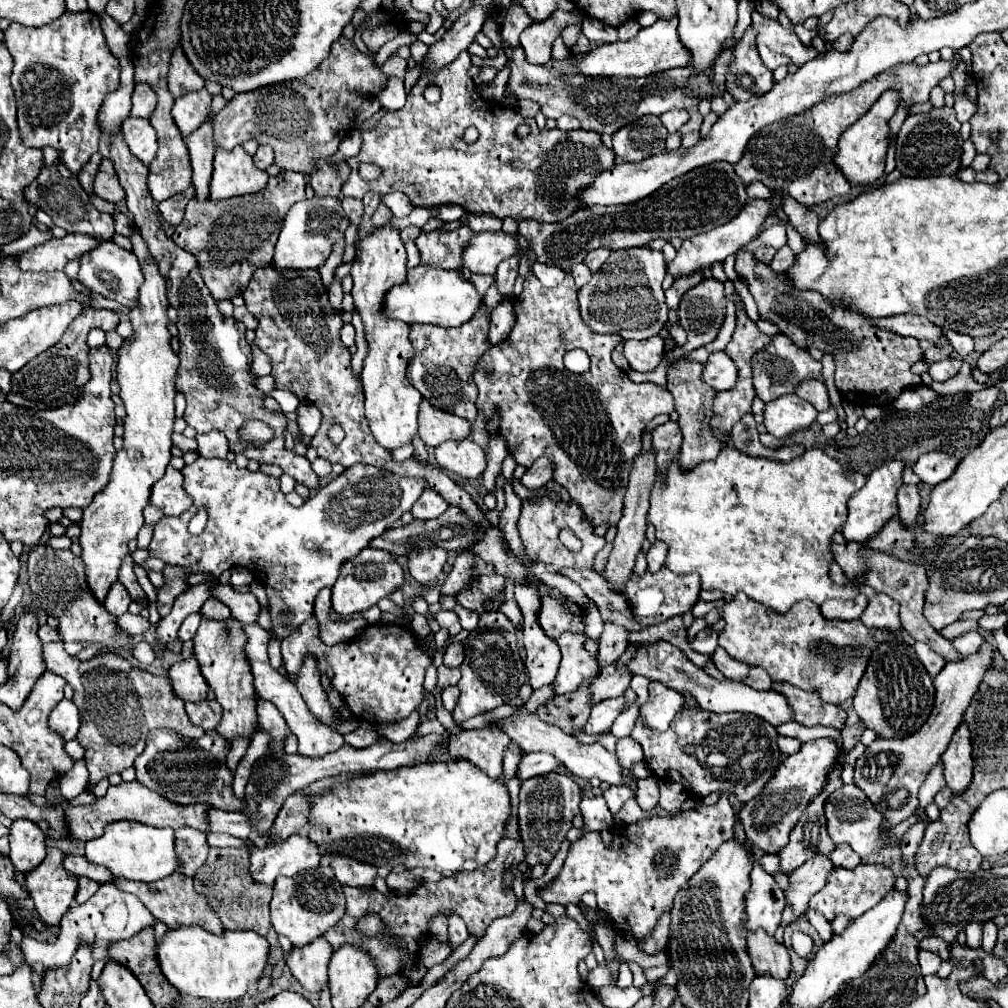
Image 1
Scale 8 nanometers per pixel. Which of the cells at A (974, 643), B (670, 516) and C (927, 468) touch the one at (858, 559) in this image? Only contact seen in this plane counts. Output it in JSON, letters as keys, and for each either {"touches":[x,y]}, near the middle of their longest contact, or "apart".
{"A":{"touches":[957,650]},"B":{"touches":[830,543]},"C":"apart"}

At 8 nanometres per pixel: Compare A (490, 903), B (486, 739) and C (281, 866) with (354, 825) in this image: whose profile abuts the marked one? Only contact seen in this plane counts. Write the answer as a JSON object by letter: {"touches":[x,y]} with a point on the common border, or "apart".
{"A":{"touches":[479,866]},"B":{"touches":[480,769]},"C":{"touches":[314,844]}}

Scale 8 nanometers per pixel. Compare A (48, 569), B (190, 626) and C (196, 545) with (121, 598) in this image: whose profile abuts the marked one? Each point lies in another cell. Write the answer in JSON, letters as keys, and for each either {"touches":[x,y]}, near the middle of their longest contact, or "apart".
{"A":{"touches":[109,610]},"B":"apart","C":"apart"}

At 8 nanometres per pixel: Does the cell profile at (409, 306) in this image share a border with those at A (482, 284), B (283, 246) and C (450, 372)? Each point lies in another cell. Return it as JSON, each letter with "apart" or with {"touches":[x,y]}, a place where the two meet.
{"A":{"touches":[475,289]},"B":"apart","C":{"touches":[448,326]}}

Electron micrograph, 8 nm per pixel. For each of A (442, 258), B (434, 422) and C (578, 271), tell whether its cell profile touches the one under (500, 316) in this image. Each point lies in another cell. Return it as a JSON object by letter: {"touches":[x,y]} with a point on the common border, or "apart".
{"A":"apart","B":"apart","C":"apart"}

